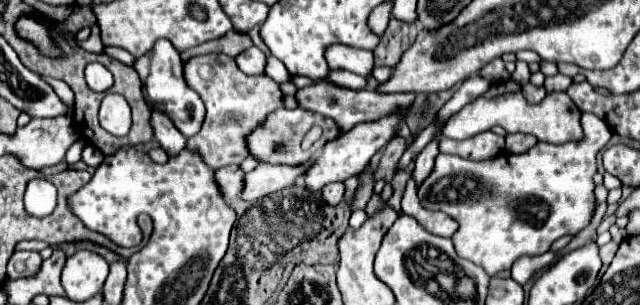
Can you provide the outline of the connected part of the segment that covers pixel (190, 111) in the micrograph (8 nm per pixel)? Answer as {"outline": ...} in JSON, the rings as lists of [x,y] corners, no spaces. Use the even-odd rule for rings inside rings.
{"outline":[[[159,40],[149,54],[137,58],[133,68],[141,76],[141,82],[145,86],[145,98],[147,98],[149,106],[153,110],[163,110],[165,114],[169,114],[171,122],[185,138],[195,136],[201,130],[201,124],[205,118],[205,106],[203,106],[199,94],[195,90],[191,90],[185,82],[183,62],[179,58],[179,52],[173,46],[169,46],[167,40]]]}

